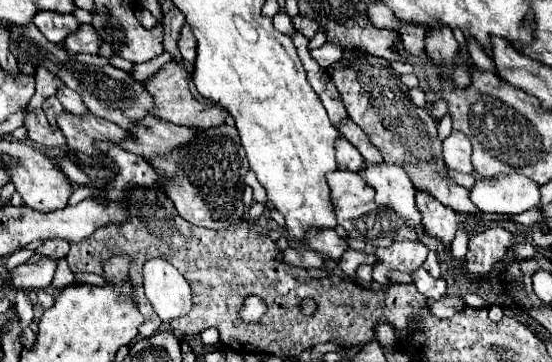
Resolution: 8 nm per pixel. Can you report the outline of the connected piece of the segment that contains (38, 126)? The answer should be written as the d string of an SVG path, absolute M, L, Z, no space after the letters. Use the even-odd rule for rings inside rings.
M26 107L22 109L24 111L24 127L28 131L28 137L38 143L38 145L44 145L44 147L62 147L66 149L66 141L64 141L64 135L58 133L56 129L52 129L46 121L46 115L42 109L34 109L34 111L26 111Z

